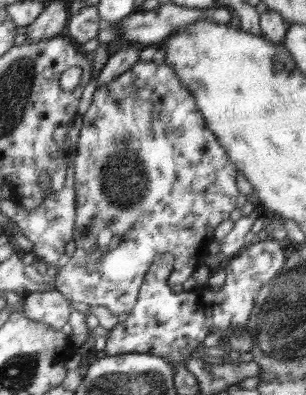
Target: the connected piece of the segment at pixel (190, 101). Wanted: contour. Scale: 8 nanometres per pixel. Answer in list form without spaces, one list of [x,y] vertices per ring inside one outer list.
[[[159,58],[151,61],[137,61],[127,72],[100,86],[94,92],[91,105],[82,117],[82,127],[78,136],[78,148],[75,156],[73,169],[76,218],[72,240],[75,242],[76,248],[71,254],[70,260],[60,268],[56,277],[56,289],[70,302],[85,302],[94,307],[105,306],[108,312],[114,316],[130,312],[135,306],[139,288],[141,288],[143,278],[149,272],[150,266],[155,262],[158,254],[165,252],[173,254],[175,260],[168,280],[169,287],[183,285],[193,275],[197,264],[209,254],[209,244],[213,242],[213,230],[216,230],[216,226],[221,222],[227,221],[229,214],[235,210],[235,200],[239,196],[237,168],[229,159],[225,148],[221,147],[217,136],[207,129],[199,107],[196,106],[195,95],[180,82],[173,67],[166,62],[159,61]]]

